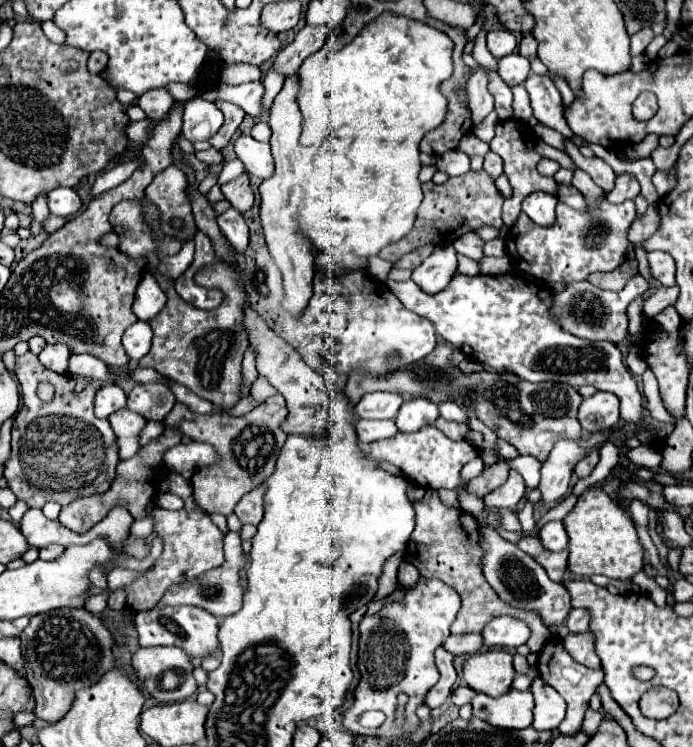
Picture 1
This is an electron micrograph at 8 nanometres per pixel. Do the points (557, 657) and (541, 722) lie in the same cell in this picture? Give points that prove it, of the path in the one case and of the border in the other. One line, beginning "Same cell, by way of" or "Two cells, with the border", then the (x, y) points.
Two cells, with the border (539, 675), (548, 685), (554, 687), (566, 702), (565, 717), (558, 728)

